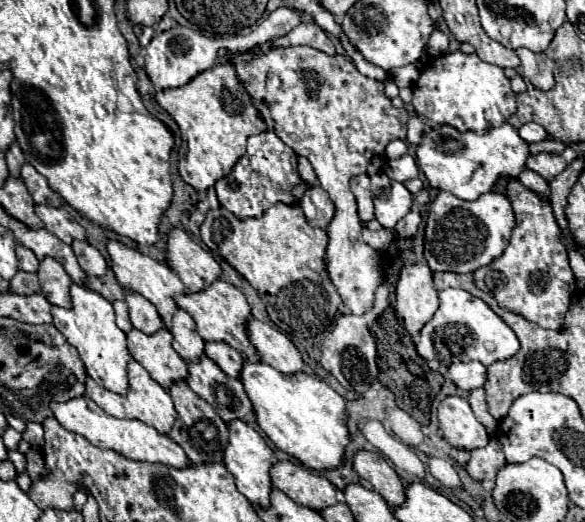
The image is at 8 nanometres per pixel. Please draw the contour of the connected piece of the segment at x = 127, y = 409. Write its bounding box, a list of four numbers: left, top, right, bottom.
[85,359,175,433]

